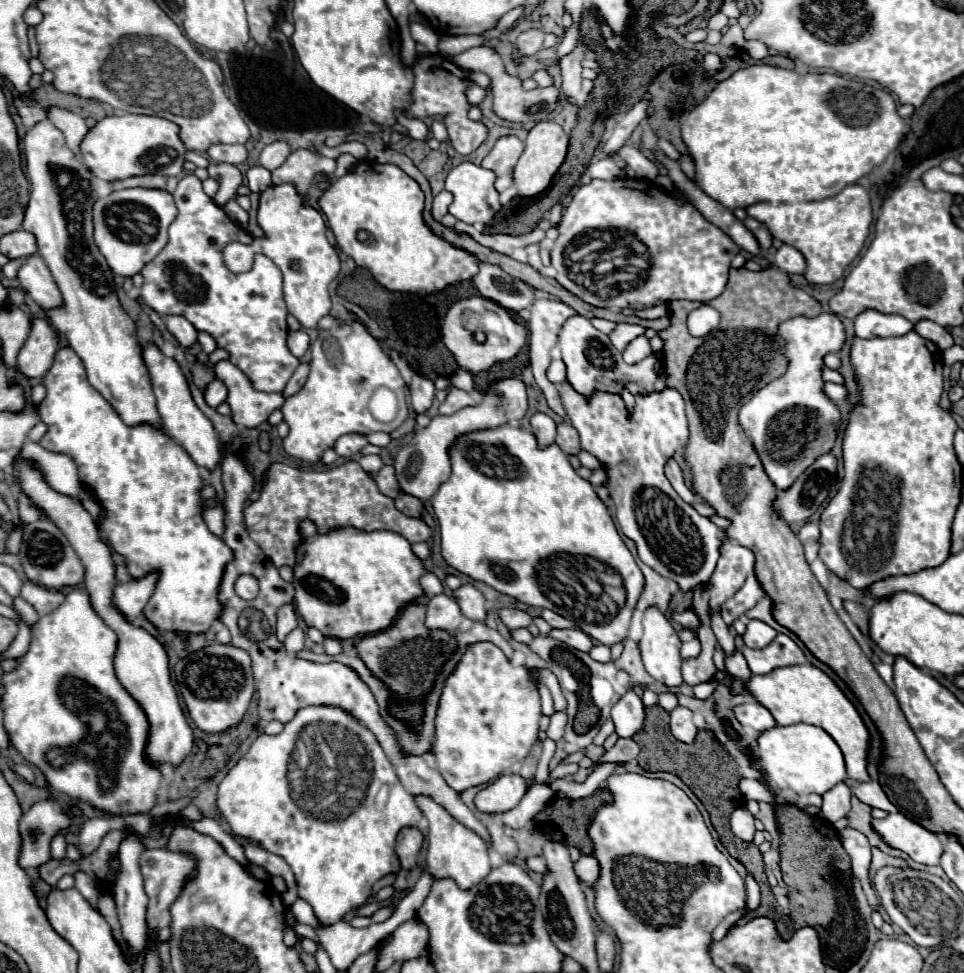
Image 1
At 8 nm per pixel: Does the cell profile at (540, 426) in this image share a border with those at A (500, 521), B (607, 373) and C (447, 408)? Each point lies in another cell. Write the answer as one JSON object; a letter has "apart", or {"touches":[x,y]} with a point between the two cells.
{"A":{"touches":[537,438]},"B":"apart","C":"apart"}

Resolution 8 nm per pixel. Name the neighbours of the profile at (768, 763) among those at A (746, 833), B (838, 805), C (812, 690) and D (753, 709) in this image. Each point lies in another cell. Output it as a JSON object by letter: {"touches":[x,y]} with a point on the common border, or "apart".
{"A":"apart","B":{"touches":[832,787]},"C":{"touches":[827,733]},"D":{"touches":[768,729]}}

